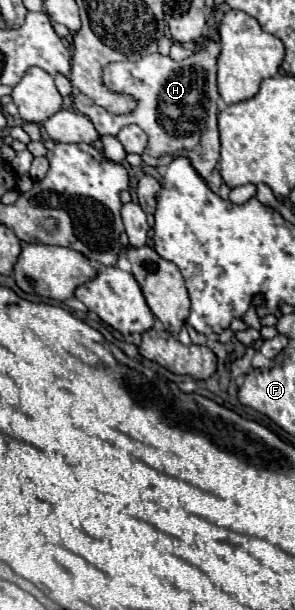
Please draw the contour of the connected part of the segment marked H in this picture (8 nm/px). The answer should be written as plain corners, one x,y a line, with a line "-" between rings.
208,38
198,54
192,54
180,62
162,54
148,54
136,62
110,62
104,68
104,86
116,94
130,94
136,100
136,108
128,114
110,114
106,108
98,106
90,96
78,92
74,96
74,106
78,112
88,116
96,126
98,134
118,134
126,124
136,124
148,134
146,150
140,154
148,166
166,166
172,158
186,156
198,176
208,180
220,158
218,140
218,56
220,40

